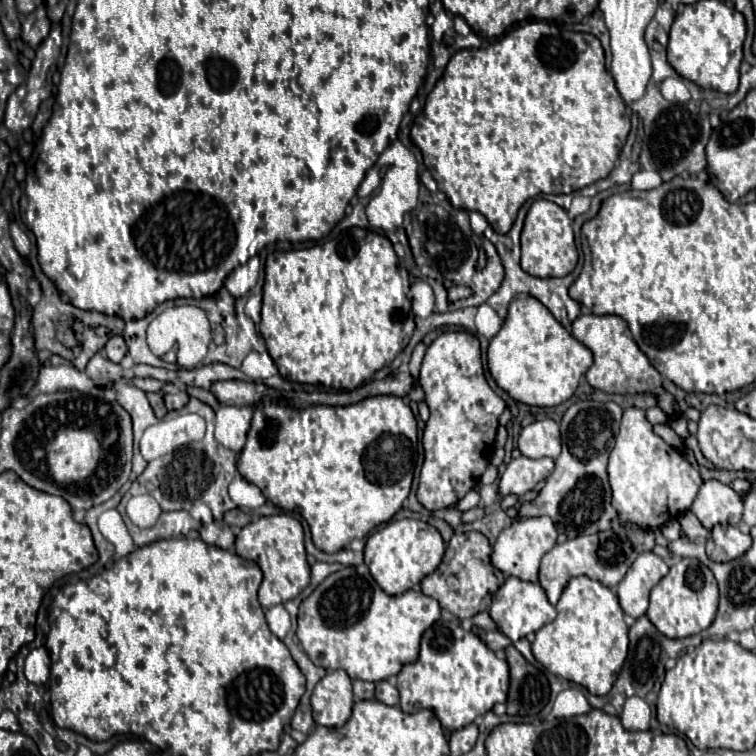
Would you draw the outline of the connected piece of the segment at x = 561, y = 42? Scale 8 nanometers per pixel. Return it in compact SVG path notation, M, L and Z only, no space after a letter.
M526 21L526 23L510 29L496 43L492 43L484 49L462 49L462 51L458 51L450 59L450 63L446 65L444 77L436 83L434 91L428 95L424 111L414 119L410 137L412 137L414 145L420 147L426 167L430 167L430 171L438 183L438 189L442 193L446 193L450 203L458 209L480 211L488 219L488 223L494 227L494 231L504 235L514 225L516 213L526 199L536 197L540 193L554 193L554 195L566 193L566 195L570 195L570 193L574 193L586 185L592 185L592 183L608 177L608 173L614 169L614 165L620 157L620 151L626 143L628 131L630 131L630 117L626 115L626 105L624 105L624 101L622 101L622 97L614 85L612 75L606 71L604 51L602 51L600 41L590 33L562 31L562 29L548 25L544 21Z

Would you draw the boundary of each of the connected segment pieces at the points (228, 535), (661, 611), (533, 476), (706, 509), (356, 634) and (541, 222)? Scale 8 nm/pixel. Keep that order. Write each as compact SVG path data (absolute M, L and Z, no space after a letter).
M212 521L208 525L202 525L200 527L200 537L206 543L216 545L220 549L230 549L234 545L234 539L236 539L232 529L224 521Z
M680 559L676 565L670 567L668 577L664 577L652 589L646 617L662 635L666 635L670 639L684 639L684 637L692 637L692 635L700 633L702 629L708 629L716 617L716 609L718 609L718 587L716 587L716 579L714 579L712 571L698 559Z
M518 457L512 459L500 477L500 495L524 495L526 491L532 491L540 481L544 481L554 471L552 459L528 459Z
M704 481L691 511L706 529L712 529L714 525L736 527L742 519L742 501L728 485L720 481Z
M344 567L332 575L328 575L310 597L306 597L300 603L298 611L298 629L296 635L302 643L302 649L310 657L310 661L318 667L324 667L326 671L344 669L352 679L362 681L384 681L392 675L398 675L398 671L406 663L414 663L418 659L420 651L420 639L422 633L438 621L441 615L441 607L436 599L420 593L420 591L406 591L402 595L388 595L384 593L378 583L368 575L360 575L354 567Z
M536 199L526 215L522 229L522 269L534 277L564 277L578 263L572 219L552 201Z

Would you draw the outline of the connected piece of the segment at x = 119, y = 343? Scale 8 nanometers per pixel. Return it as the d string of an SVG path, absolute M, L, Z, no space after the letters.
M112 337L112 339L104 345L104 355L106 355L110 361L114 361L114 363L120 363L126 353L128 353L128 347L126 347L126 343L124 343L122 337Z

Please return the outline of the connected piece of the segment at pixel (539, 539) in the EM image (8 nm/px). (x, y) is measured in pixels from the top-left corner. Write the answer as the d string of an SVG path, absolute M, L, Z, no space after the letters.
M530 517L530 519L512 521L512 525L508 525L498 535L498 541L492 549L492 563L506 575L514 575L518 579L536 583L540 559L556 545L556 537L558 537L558 531L550 517Z

